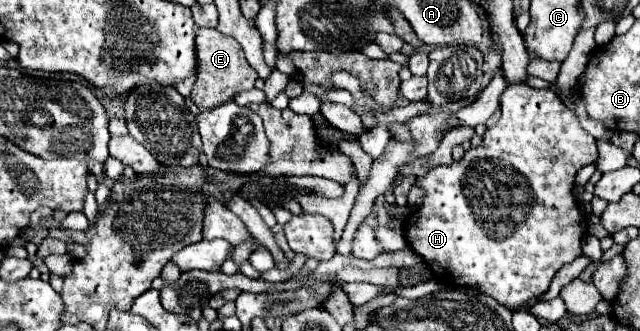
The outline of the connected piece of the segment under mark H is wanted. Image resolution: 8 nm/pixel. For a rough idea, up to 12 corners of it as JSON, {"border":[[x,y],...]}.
{"border":[[551,89],[417,185],[407,245],[513,311],[581,255],[597,141]]}

